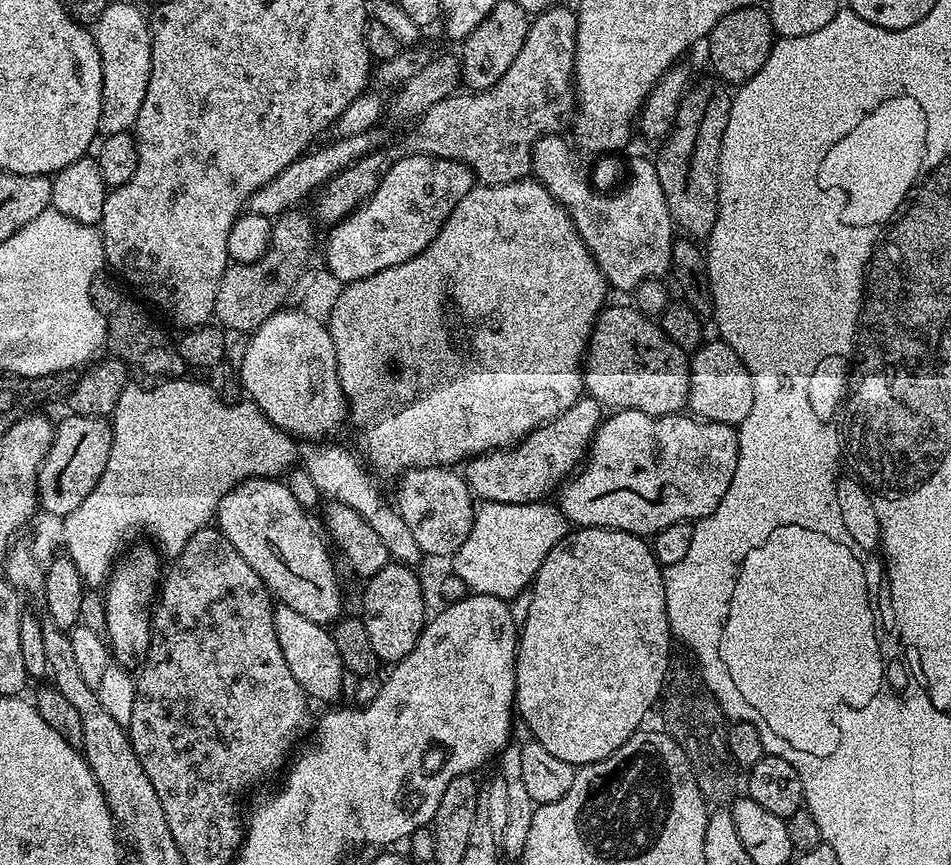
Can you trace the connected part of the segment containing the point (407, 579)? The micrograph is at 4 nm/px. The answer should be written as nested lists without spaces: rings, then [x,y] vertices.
[[[390,562],[378,574],[367,577],[364,588],[364,612],[362,619],[366,634],[370,634],[370,646],[374,646],[377,661],[404,660],[414,650],[426,623],[424,616],[424,588],[407,564]]]

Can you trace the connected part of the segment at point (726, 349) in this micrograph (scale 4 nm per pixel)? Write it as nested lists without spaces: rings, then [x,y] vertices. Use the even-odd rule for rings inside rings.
[[[719,338],[711,340],[701,344],[691,353],[688,365],[690,390],[687,407],[693,417],[702,420],[733,426],[743,425],[746,414],[750,414],[754,406],[752,373],[746,370],[743,359],[736,353],[735,348],[731,348]]]

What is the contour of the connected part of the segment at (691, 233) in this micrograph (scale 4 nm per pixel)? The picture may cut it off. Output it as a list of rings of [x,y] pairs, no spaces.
[[[704,80],[701,84],[693,83],[689,87],[688,91],[684,93],[683,98],[680,99],[680,105],[676,111],[676,123],[672,125],[671,132],[668,133],[666,139],[659,145],[660,153],[654,156],[654,163],[656,165],[656,173],[658,174],[658,182],[662,182],[662,194],[666,194],[666,202],[668,203],[668,209],[672,215],[675,227],[680,228],[685,237],[691,238],[696,242],[707,241],[711,237],[712,231],[714,230],[714,222],[720,219],[720,151],[722,150],[722,134],[728,132],[728,115],[730,110],[734,107],[733,97],[728,96],[729,89],[725,87],[723,83],[715,82],[711,84],[710,81]]]

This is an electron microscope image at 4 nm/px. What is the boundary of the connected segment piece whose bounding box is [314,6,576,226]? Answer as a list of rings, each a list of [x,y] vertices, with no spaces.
[[[549,6],[529,23],[526,42],[522,50],[518,50],[518,58],[510,62],[506,74],[481,92],[471,90],[442,98],[428,110],[418,116],[416,125],[401,140],[385,143],[383,148],[374,150],[362,158],[358,158],[346,170],[330,177],[328,183],[319,189],[316,200],[317,221],[325,220],[328,226],[336,224],[356,211],[365,200],[369,200],[378,190],[378,182],[398,162],[407,156],[438,156],[443,160],[459,160],[461,164],[472,169],[475,179],[485,184],[515,184],[523,180],[532,170],[532,147],[536,139],[545,134],[556,134],[561,131],[564,119],[574,112],[574,54],[576,53],[576,13],[570,7],[556,8]]]

